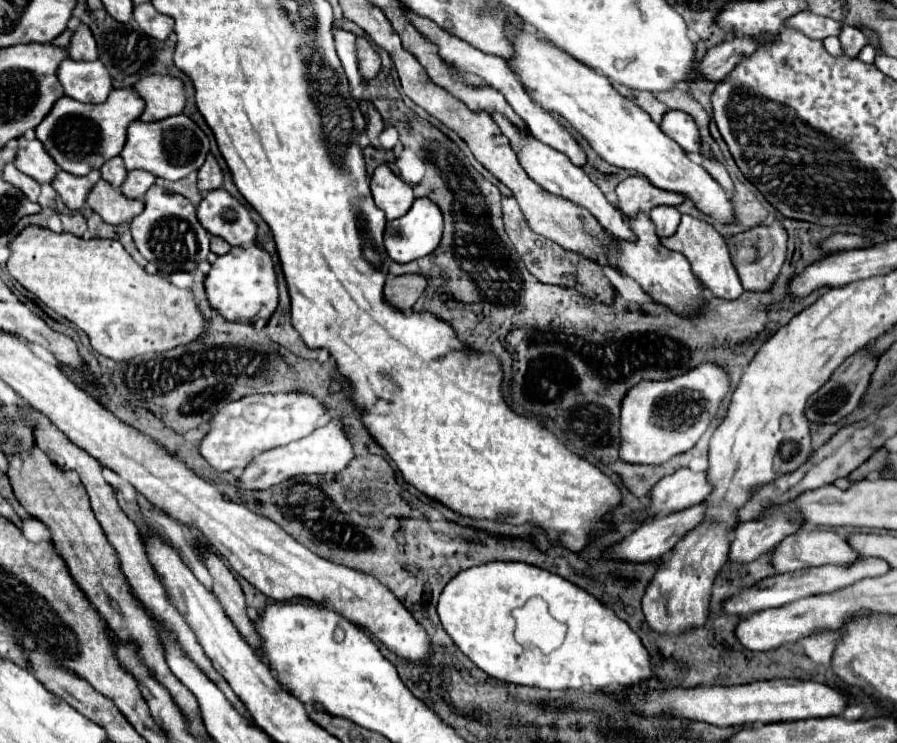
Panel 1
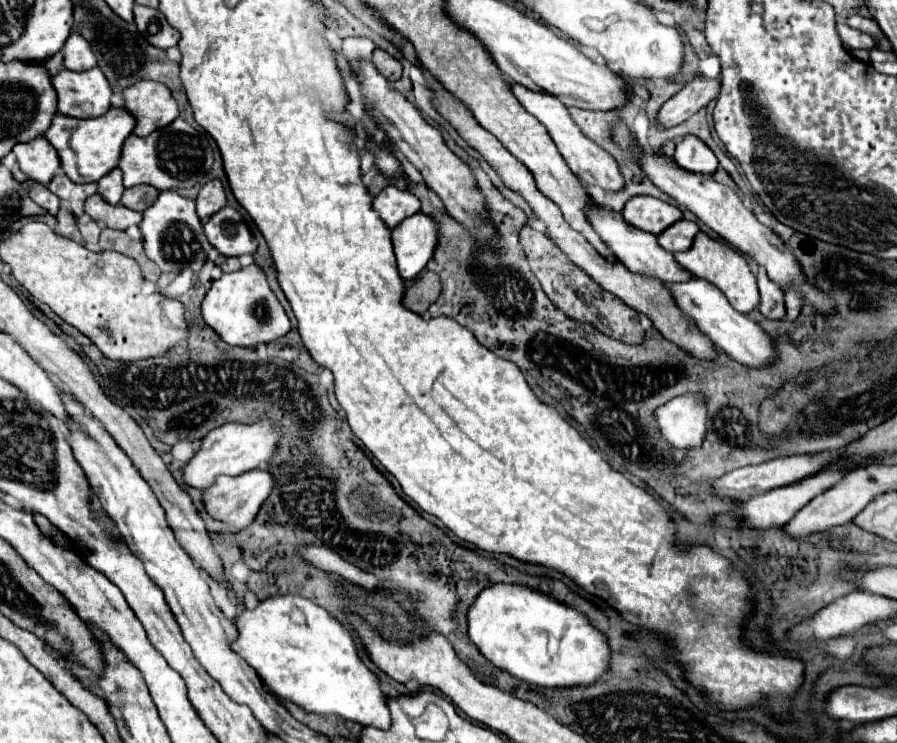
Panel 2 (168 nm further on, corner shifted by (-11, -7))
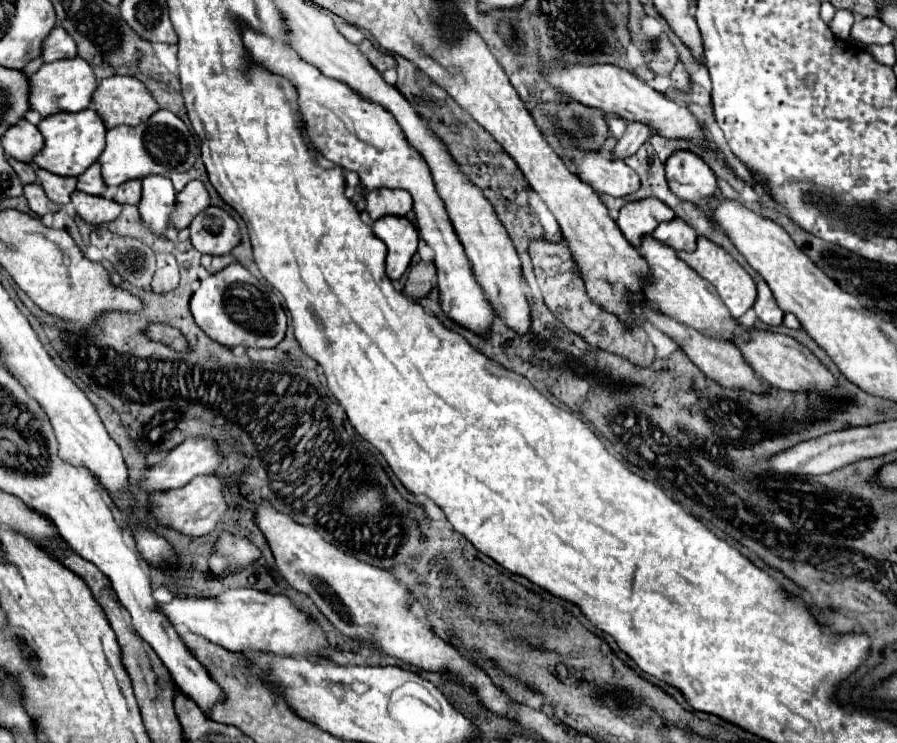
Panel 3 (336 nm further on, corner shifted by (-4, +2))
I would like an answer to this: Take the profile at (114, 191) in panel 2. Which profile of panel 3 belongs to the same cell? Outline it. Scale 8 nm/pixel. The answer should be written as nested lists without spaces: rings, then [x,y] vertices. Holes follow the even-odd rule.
[[[94,162],[84,174],[78,176],[78,184],[76,184],[76,188],[78,188],[80,192],[94,194],[94,196],[98,196],[98,194],[102,194],[102,192],[106,190],[106,184],[104,184],[104,180],[102,180],[100,164],[98,164],[98,162]]]

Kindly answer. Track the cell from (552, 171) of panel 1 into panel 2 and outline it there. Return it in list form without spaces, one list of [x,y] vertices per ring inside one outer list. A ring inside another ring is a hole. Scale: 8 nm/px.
[[[589,197],[587,205],[585,205],[585,217],[591,223],[591,227],[599,233],[599,237],[605,241],[605,245],[609,245],[609,249],[615,253],[615,257],[629,267],[629,271],[643,273],[647,277],[657,277],[663,283],[665,281],[687,281],[689,279],[689,273],[679,267],[679,263],[673,259],[673,255],[667,253],[665,249],[661,249],[655,235],[649,235],[641,229],[633,229],[633,225],[625,223],[621,213],[613,213],[611,209],[599,205],[593,197]]]

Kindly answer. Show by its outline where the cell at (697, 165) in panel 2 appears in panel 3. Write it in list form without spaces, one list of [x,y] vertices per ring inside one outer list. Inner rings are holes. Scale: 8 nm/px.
[[[674,152],[666,162],[666,180],[674,196],[692,202],[714,222],[708,198],[716,194],[718,184],[714,172],[698,156],[692,152]]]

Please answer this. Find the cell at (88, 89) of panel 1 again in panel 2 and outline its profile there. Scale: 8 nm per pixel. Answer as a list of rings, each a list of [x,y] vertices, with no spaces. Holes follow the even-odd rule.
[[[99,67],[89,71],[61,69],[53,79],[57,91],[57,113],[87,119],[105,115],[111,107],[111,85]]]

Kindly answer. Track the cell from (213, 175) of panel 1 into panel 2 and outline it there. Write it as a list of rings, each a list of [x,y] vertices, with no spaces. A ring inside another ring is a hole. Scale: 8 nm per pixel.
[[[211,179],[209,183],[203,185],[203,189],[199,191],[199,197],[195,201],[197,205],[197,213],[201,219],[211,217],[213,213],[217,213],[221,207],[225,207],[227,199],[225,199],[225,189],[221,185],[219,179]]]

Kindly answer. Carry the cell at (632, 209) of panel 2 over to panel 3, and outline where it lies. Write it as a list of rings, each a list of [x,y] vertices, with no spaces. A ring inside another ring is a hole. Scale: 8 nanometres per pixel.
[[[646,198],[640,202],[630,202],[620,210],[618,228],[626,236],[626,240],[638,248],[642,236],[650,236],[658,224],[674,220],[674,212],[666,204],[656,198]]]

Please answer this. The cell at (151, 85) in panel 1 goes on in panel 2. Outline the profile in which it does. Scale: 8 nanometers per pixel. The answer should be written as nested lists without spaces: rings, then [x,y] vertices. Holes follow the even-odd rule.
[[[139,81],[123,91],[125,109],[137,117],[135,135],[145,137],[155,129],[167,127],[179,117],[179,105],[171,91],[155,81]]]

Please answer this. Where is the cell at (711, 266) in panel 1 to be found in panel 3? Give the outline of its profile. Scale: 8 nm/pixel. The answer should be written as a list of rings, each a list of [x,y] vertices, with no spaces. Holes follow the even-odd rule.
[[[698,238],[698,248],[694,252],[678,252],[678,258],[684,260],[694,272],[698,272],[702,278],[706,278],[710,284],[714,284],[714,288],[718,290],[720,298],[724,300],[724,304],[728,306],[732,318],[740,318],[748,308],[752,308],[752,304],[756,302],[756,284],[750,278],[750,274],[718,244],[706,240],[706,238]]]

